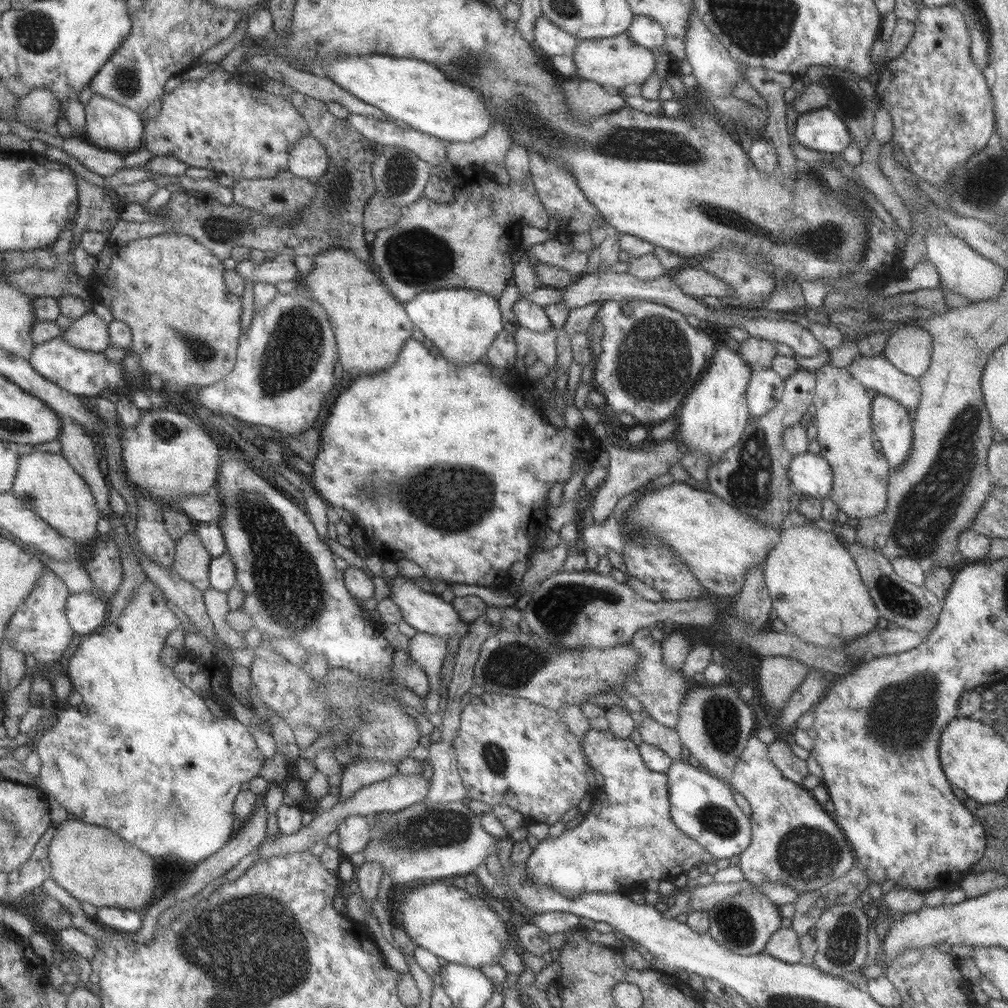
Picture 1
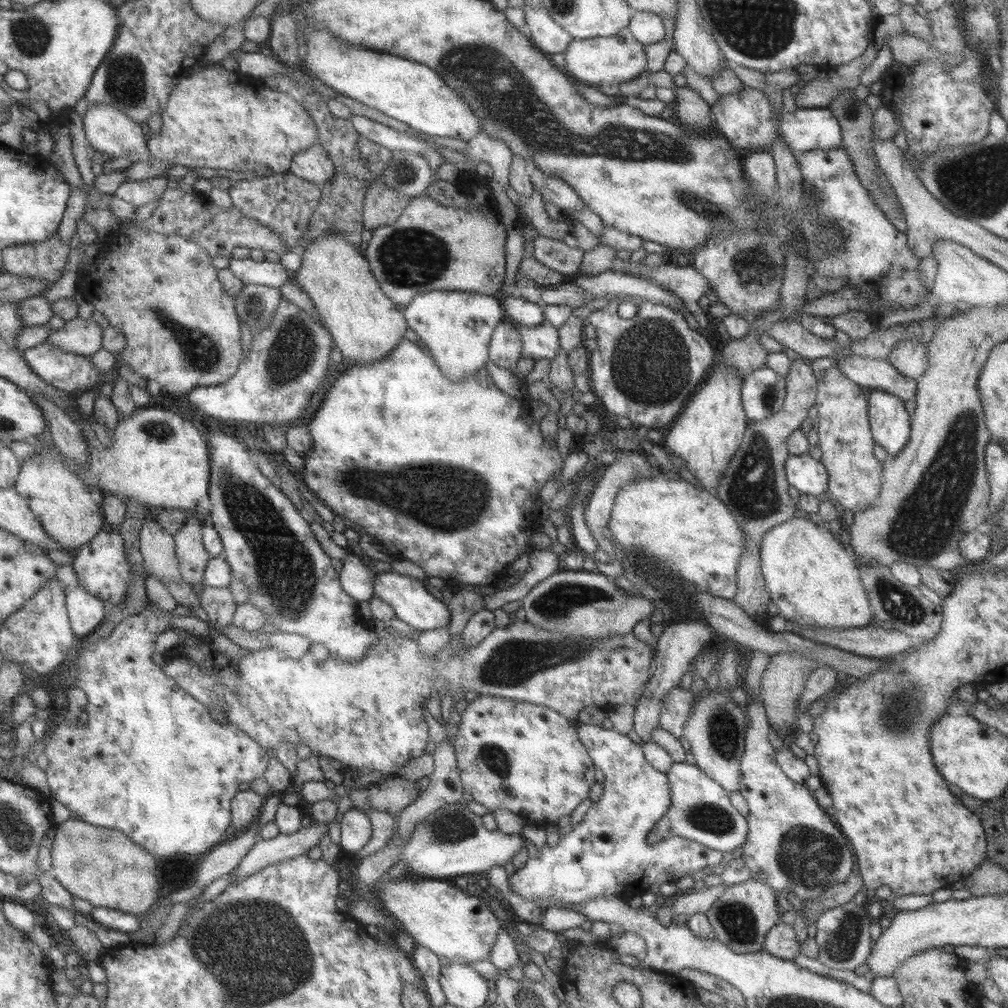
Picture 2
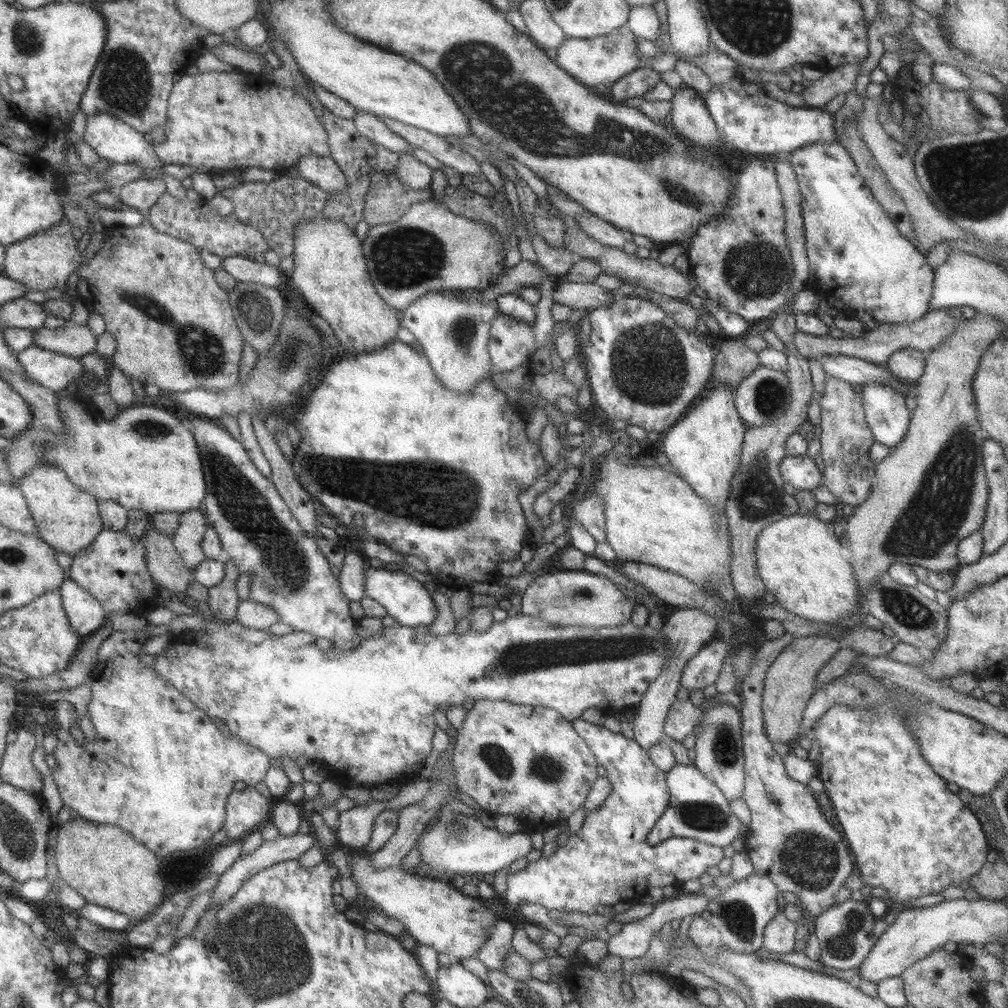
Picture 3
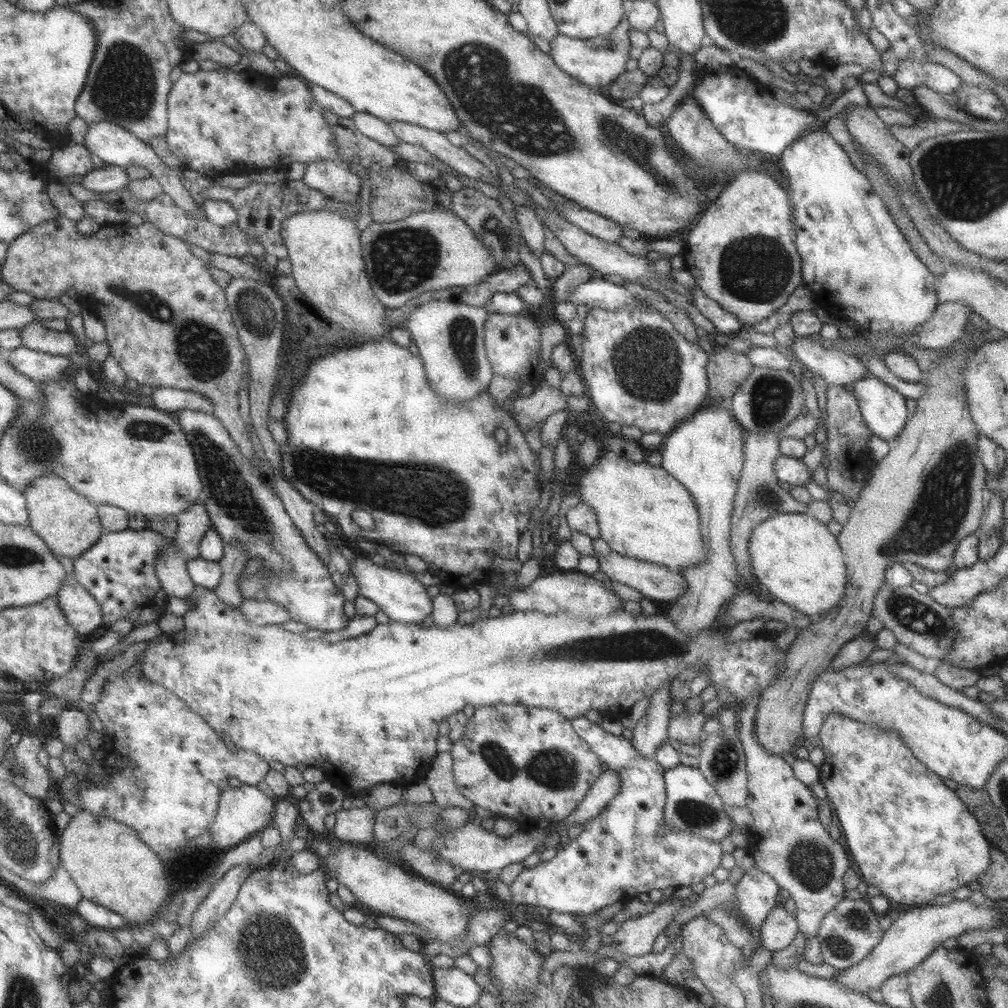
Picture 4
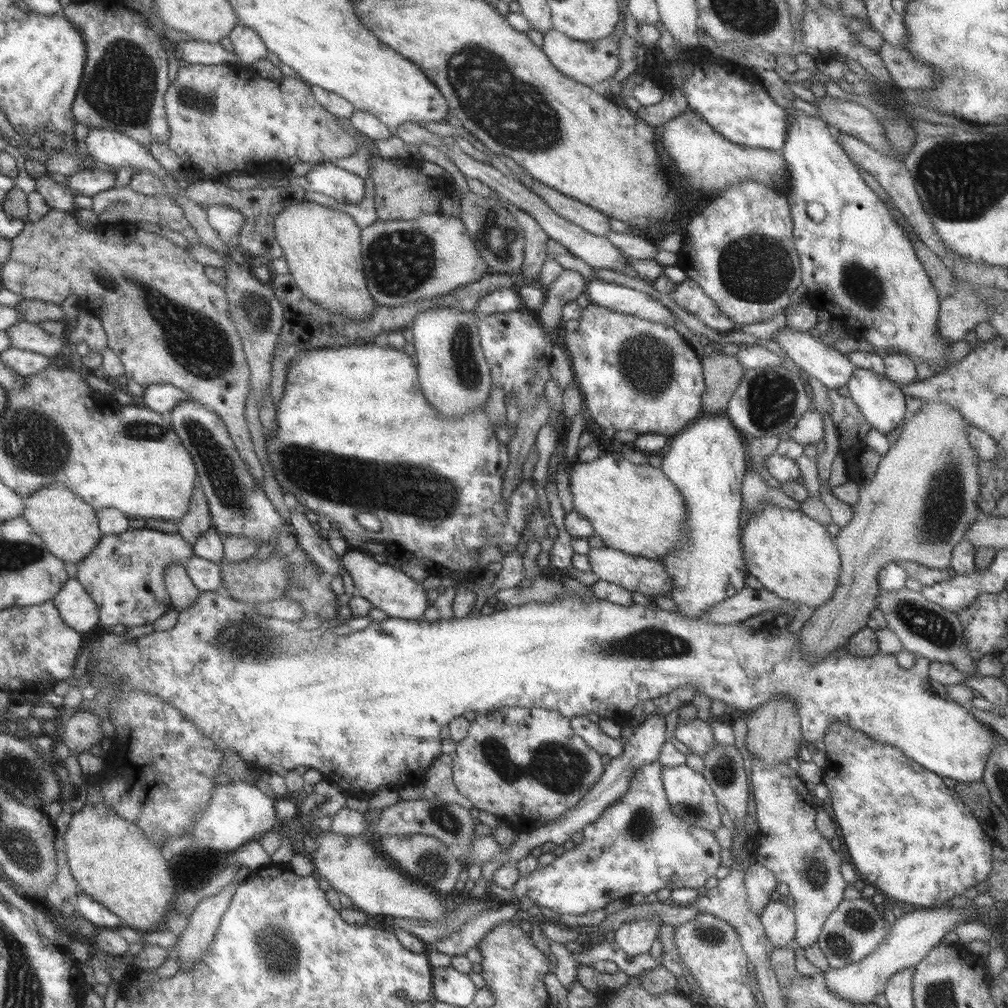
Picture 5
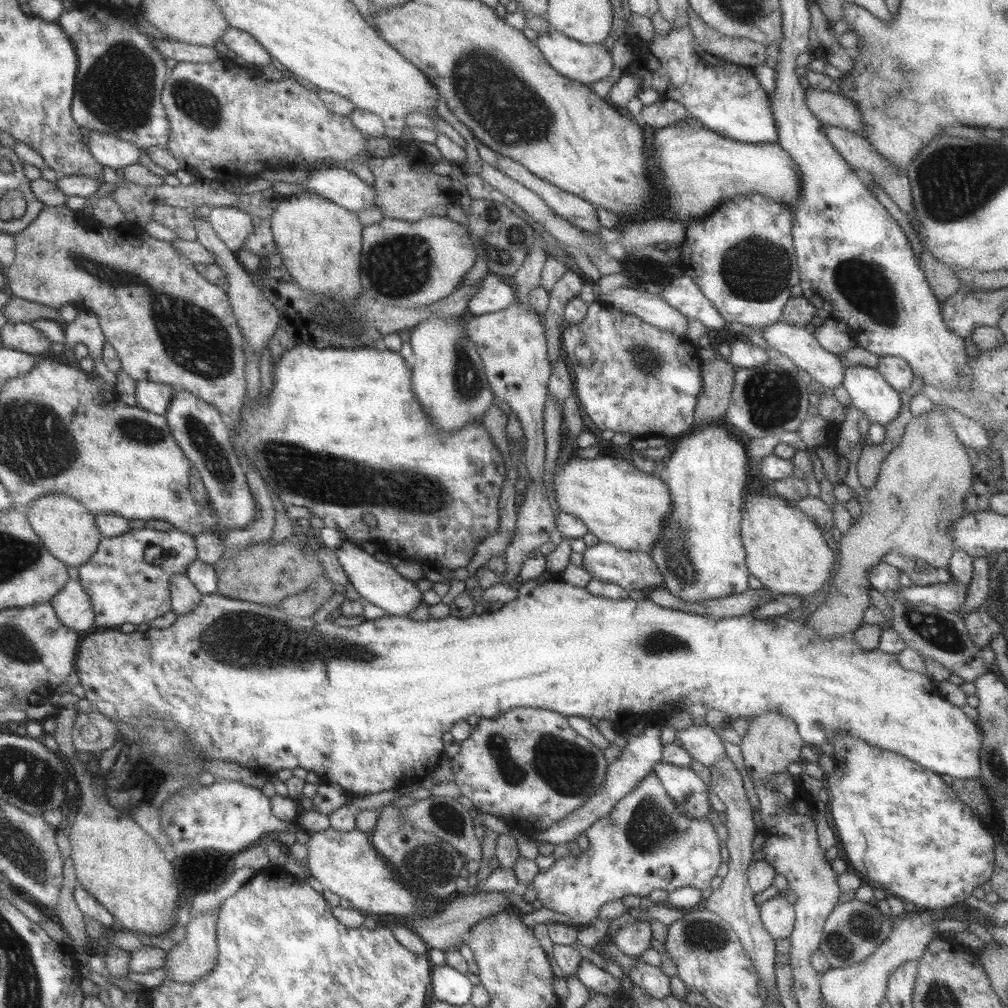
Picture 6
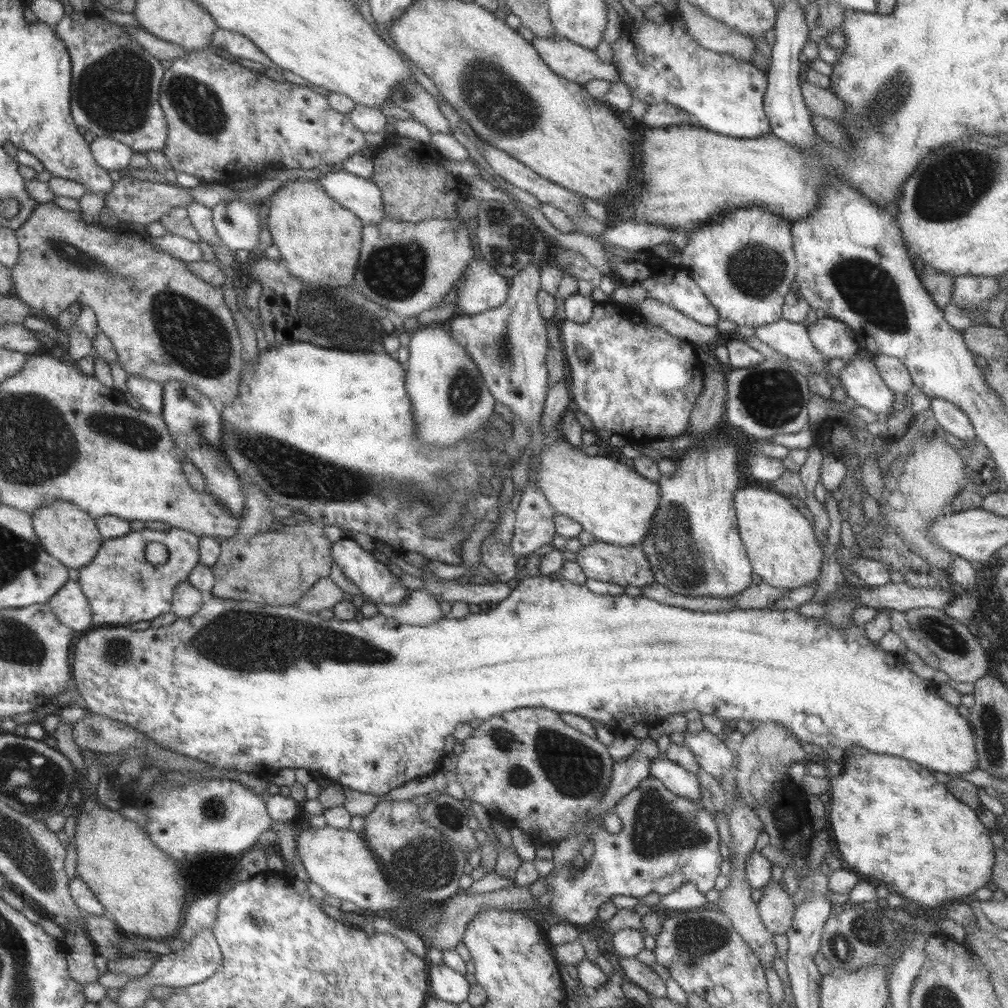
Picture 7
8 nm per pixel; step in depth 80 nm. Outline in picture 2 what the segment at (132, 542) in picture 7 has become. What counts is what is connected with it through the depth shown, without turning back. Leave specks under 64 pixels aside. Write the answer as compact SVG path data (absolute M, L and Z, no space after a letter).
M104 527L97 532L84 546L71 553L73 561L70 563L77 577L77 585L83 588L89 595L102 600L105 605L111 606L124 601L127 593L127 585L131 579L131 568L125 558L123 540L116 529Z

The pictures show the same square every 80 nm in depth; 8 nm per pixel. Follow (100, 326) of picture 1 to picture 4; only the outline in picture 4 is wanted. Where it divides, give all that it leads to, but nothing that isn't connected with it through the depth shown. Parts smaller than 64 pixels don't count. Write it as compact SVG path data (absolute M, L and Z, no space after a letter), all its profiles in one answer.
M31 321L17 329L21 339L21 347L36 350L47 354L65 355L80 352L78 340L73 333L50 330L41 325L41 322Z

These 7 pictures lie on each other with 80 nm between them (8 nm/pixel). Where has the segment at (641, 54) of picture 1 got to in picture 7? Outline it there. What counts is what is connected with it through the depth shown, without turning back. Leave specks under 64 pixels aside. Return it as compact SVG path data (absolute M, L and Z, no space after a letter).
M533 37L530 44L549 70L569 82L583 85L591 79L609 83L618 81L613 65L601 62L594 49L585 49L567 39L553 37Z

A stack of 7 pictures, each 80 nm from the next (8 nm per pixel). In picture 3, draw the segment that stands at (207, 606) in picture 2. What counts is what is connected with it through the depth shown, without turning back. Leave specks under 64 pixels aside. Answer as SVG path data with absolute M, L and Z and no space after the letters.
M224 557L222 562L225 566L225 576L217 586L207 590L207 605L211 613L217 615L220 619L235 620L236 610L241 601L237 597L235 589L235 581L239 575L237 565L235 561Z

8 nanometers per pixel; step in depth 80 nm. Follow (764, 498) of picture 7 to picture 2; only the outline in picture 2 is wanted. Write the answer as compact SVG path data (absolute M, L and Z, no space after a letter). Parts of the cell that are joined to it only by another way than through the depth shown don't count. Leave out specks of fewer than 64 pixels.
M789 518L783 524L773 526L762 537L758 552L762 578L770 600L778 608L778 615L801 629L848 629L870 624L873 616L867 595L861 585L857 565L847 549L838 542L836 534L807 518Z

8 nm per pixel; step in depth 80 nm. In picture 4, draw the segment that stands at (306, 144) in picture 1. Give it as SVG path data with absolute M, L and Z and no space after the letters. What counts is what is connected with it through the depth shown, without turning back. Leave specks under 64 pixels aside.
M331 160L305 164L305 173L300 180L305 186L310 186L338 202L351 202L358 196L361 183L360 178L345 165Z

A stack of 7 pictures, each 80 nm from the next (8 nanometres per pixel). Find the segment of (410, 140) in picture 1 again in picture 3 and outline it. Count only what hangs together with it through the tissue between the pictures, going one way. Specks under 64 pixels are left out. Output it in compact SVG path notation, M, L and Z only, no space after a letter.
M357 112L352 121L361 136L384 146L391 152L399 154L406 152L407 149L413 149L407 140L389 130L379 117L369 113Z

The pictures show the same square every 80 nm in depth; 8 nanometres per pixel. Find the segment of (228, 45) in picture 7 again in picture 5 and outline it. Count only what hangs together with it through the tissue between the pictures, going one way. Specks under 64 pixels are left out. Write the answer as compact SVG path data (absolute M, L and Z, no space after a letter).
M235 25L228 35L233 47L233 54L238 58L239 64L249 67L258 60L265 59L267 49L257 32L243 25Z

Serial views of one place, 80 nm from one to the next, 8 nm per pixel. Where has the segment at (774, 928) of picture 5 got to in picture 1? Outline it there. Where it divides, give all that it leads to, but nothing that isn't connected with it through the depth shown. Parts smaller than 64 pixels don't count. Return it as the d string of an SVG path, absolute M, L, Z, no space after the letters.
M777 927L767 939L762 952L788 963L799 963L802 959L799 938L791 927Z

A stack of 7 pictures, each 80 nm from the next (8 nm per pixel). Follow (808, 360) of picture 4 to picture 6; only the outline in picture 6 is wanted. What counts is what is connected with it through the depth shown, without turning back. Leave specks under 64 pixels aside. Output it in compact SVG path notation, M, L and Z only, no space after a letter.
M779 320L771 324L771 326L764 327L760 336L763 340L766 340L768 346L778 350L782 355L792 360L795 369L801 368L801 370L805 370L813 380L823 386L826 392L842 384L845 367L839 363L837 354L831 354L821 348L817 339L812 335L811 327L793 326L783 320Z

